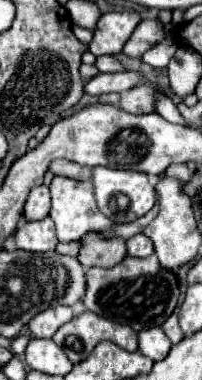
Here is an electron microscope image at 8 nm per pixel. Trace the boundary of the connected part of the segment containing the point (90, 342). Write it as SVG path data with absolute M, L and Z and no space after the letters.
M83 312L81 316L63 324L55 332L53 340L73 364L85 360L101 340L111 340L127 352L137 350L137 332L131 326L111 322L95 312Z

